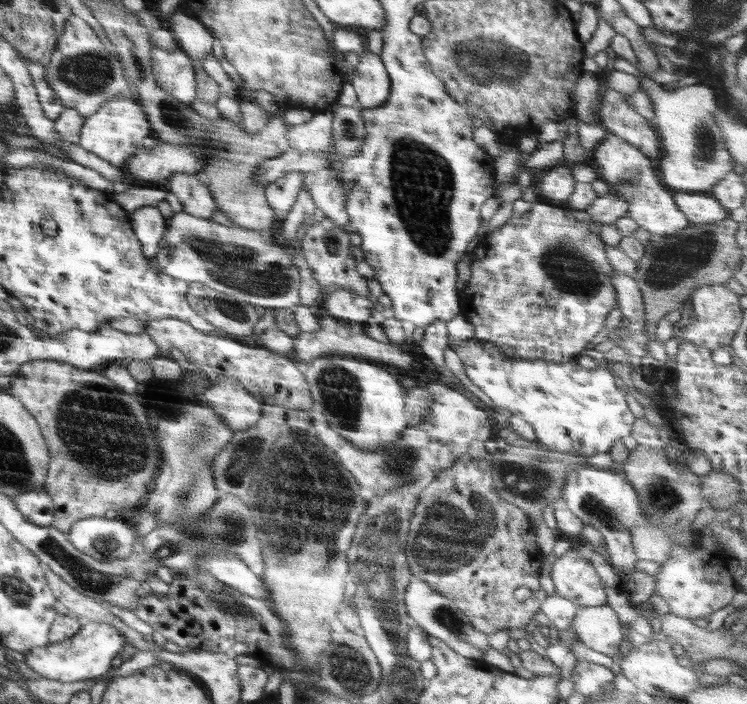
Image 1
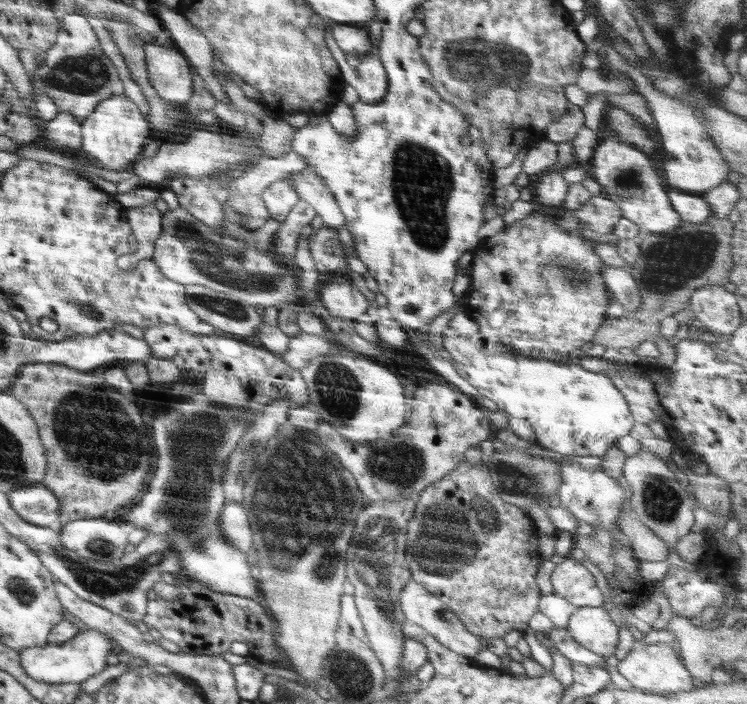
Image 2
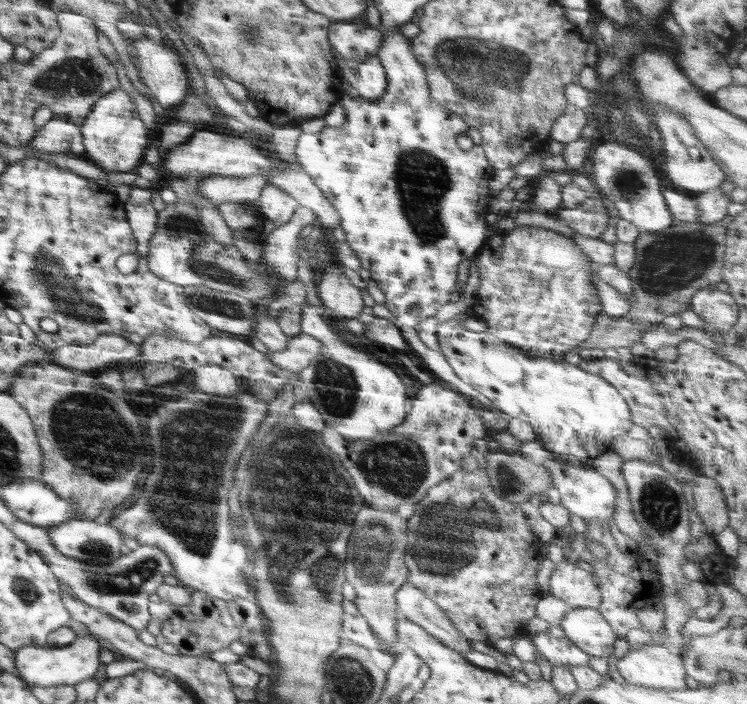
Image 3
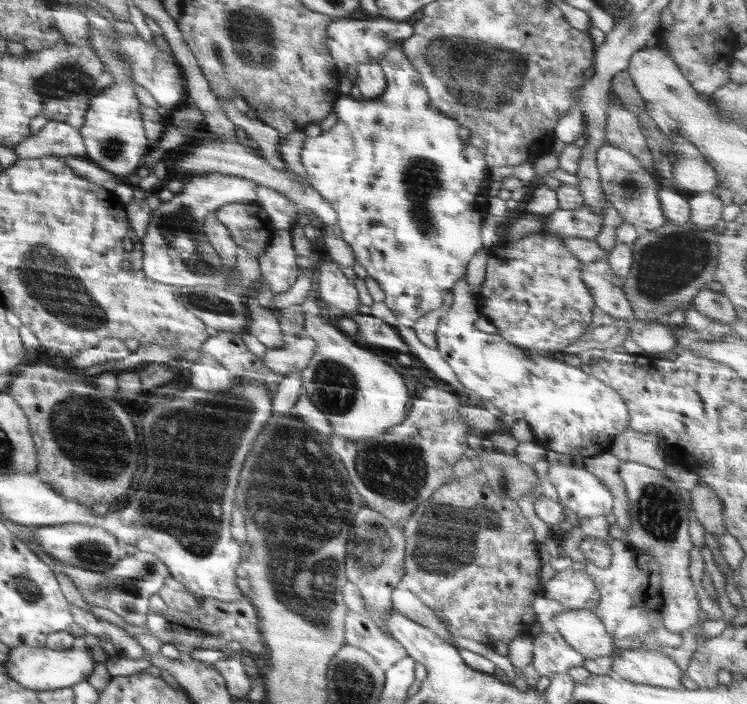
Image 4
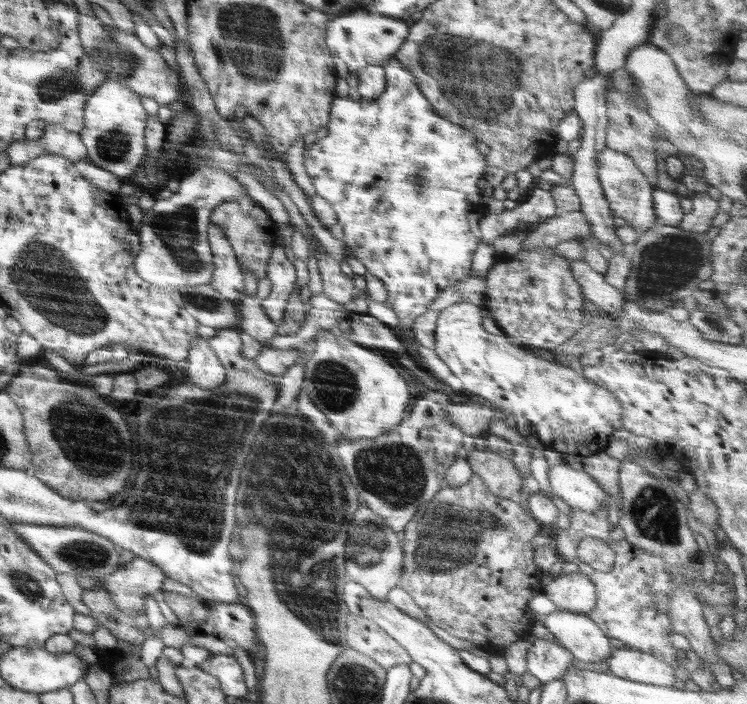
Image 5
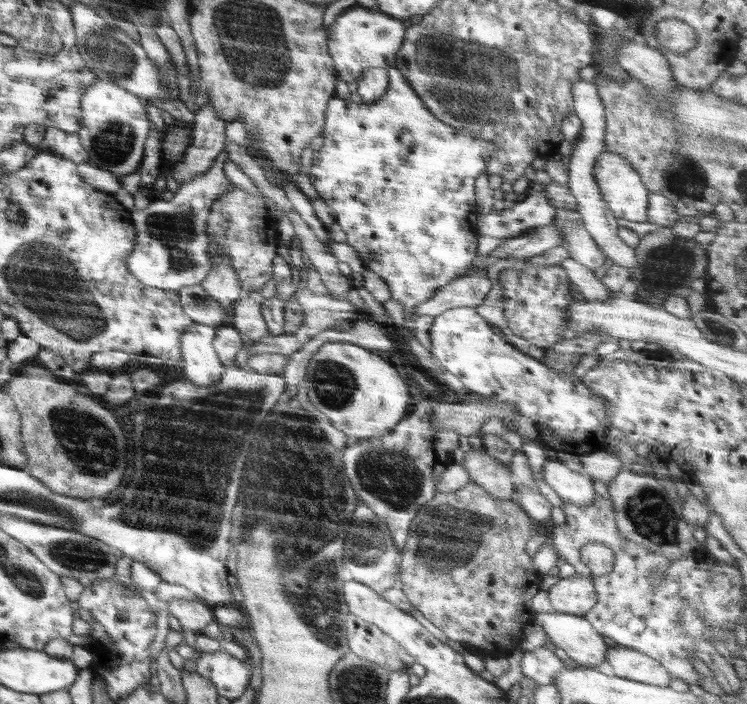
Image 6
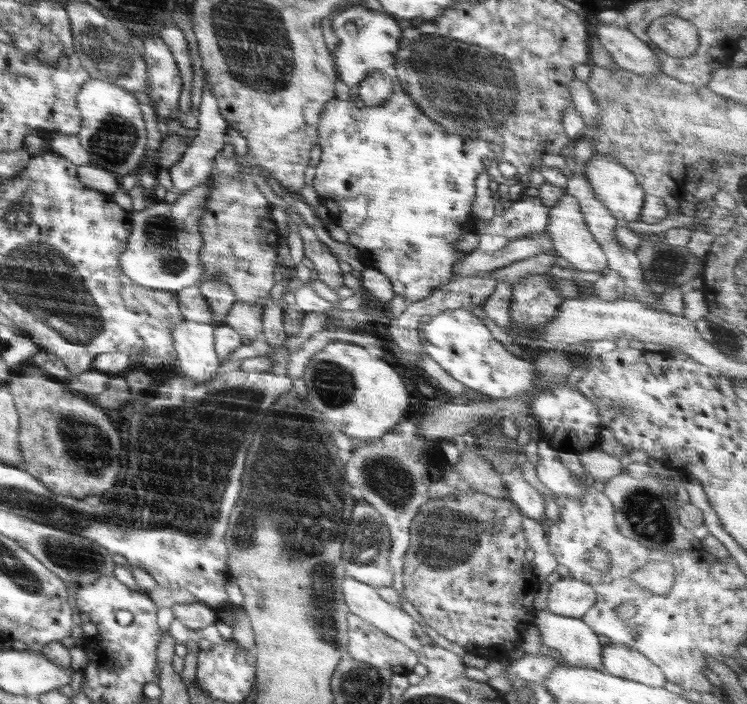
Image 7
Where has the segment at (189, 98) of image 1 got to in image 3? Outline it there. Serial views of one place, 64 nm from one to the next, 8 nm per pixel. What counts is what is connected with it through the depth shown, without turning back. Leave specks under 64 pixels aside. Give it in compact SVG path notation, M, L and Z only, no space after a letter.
M148 38L133 40L131 46L135 48L131 56L139 70L140 80L148 87L152 93L151 96L162 107L169 109L179 107L190 94L188 76L181 57L167 43L159 45Z

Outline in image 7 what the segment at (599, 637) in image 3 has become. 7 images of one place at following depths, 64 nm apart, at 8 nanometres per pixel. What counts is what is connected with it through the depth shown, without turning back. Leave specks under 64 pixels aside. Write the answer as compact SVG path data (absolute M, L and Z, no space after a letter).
M537 611L533 624L542 635L543 645L560 651L572 667L603 667L603 646L592 627L581 618Z

